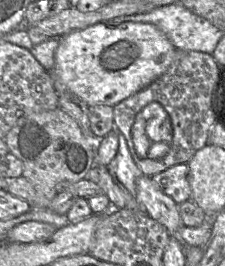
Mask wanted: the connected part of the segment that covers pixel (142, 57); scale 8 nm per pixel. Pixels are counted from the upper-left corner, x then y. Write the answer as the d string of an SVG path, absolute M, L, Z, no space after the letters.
M128 21L107 25L99 22L60 37L54 56L55 64L49 72L56 92L70 91L89 107L97 104L114 107L158 79L170 66L175 51L167 36L152 24Z

